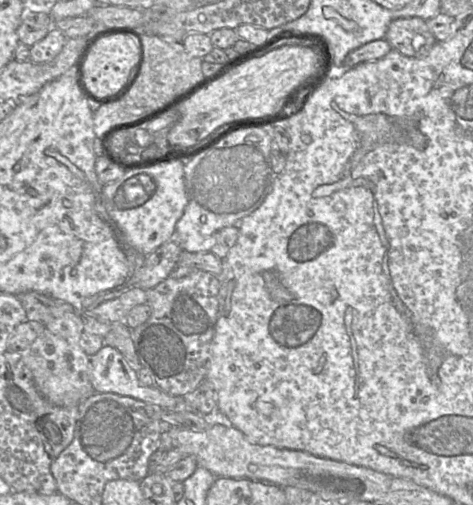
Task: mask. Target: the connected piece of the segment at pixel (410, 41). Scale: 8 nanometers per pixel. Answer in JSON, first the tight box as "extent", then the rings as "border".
{"extent":[385,17,437,57],"border":[[[420,17],[393,20],[385,35],[392,50],[408,57],[424,57],[437,42],[427,23]]]}

